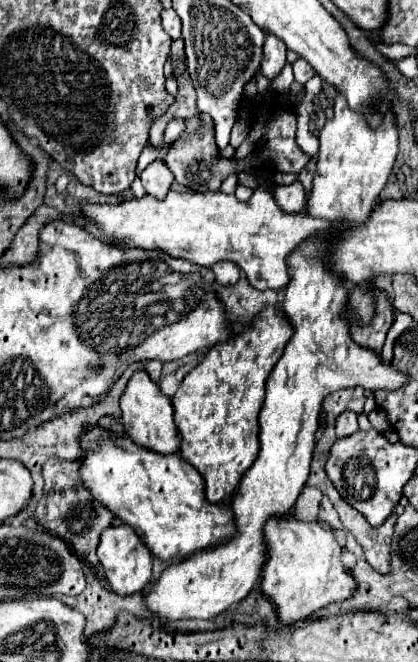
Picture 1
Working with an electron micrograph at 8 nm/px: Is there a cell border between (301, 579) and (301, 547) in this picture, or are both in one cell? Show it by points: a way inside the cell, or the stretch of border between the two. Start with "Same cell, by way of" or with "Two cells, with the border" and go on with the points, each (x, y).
Same cell, by way of (296, 563)

